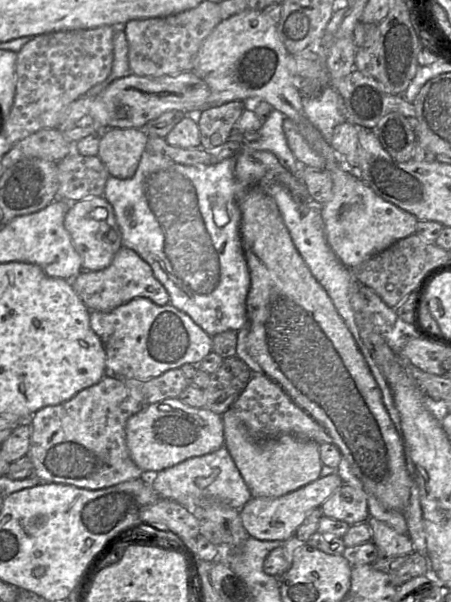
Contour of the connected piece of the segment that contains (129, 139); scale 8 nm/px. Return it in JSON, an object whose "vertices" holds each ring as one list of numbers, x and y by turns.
{"vertices":[[108,128,100,135,98,156,111,176,134,176,146,149,148,134,144,129]]}

